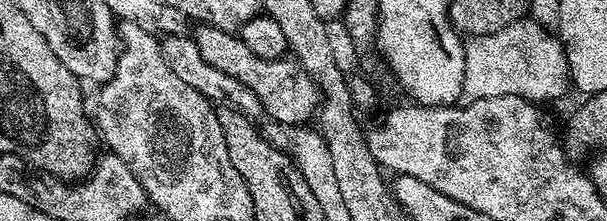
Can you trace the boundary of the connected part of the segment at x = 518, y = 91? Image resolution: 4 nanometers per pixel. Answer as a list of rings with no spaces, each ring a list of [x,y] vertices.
[[[533,19],[517,21],[495,33],[470,37],[465,46],[464,87],[460,98],[463,105],[500,95],[516,95],[526,101],[543,103],[571,92],[570,64],[561,40]]]

